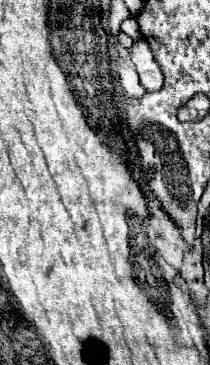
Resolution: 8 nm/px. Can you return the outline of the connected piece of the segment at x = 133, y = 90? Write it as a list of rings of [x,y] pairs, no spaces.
[[[118,46],[118,60],[116,60],[116,80],[118,80],[118,86],[128,94],[128,96],[134,96],[134,98],[142,98],[146,94],[146,90],[142,88],[140,80],[138,80],[138,74],[136,74],[136,68],[134,64],[130,62],[130,52],[122,46]]]

